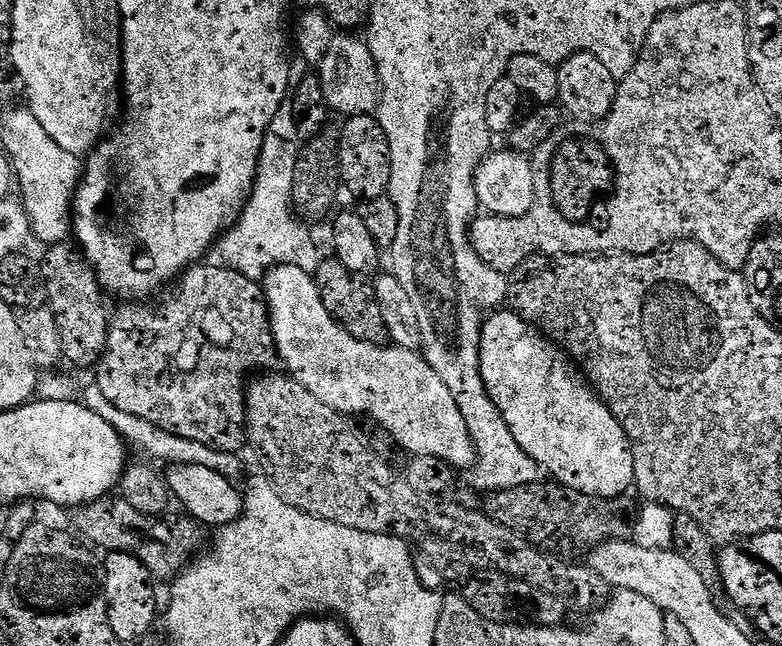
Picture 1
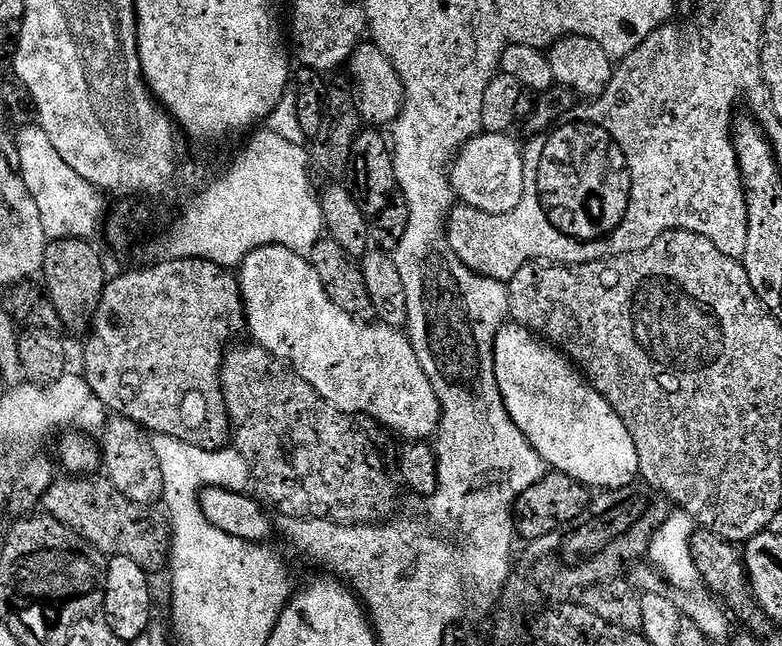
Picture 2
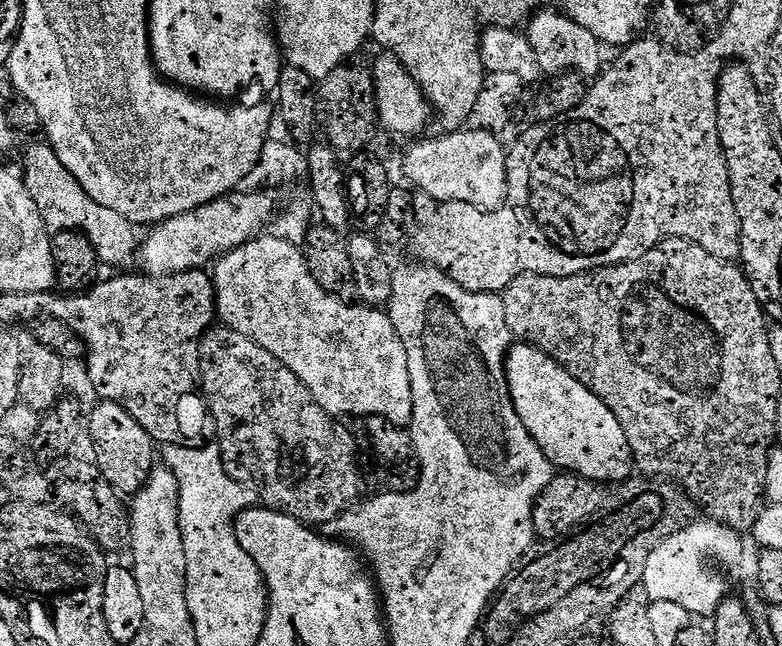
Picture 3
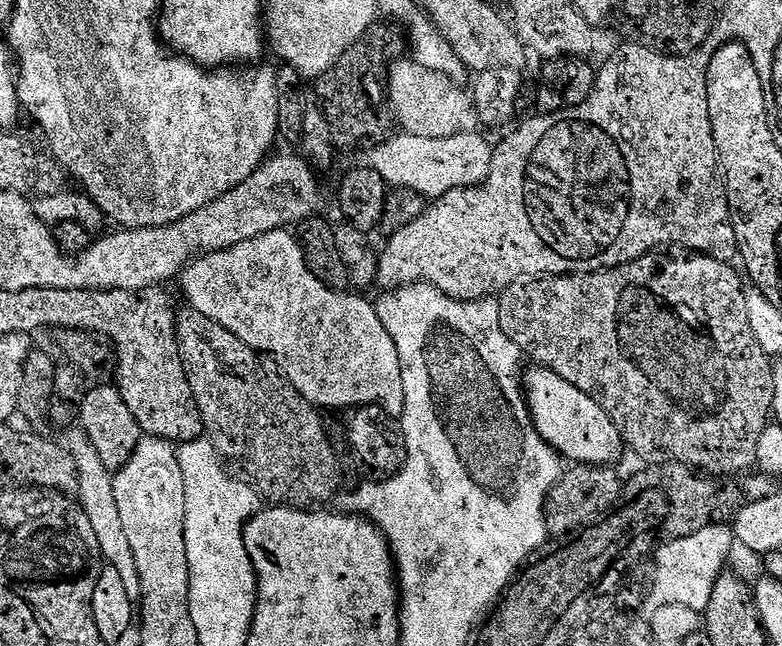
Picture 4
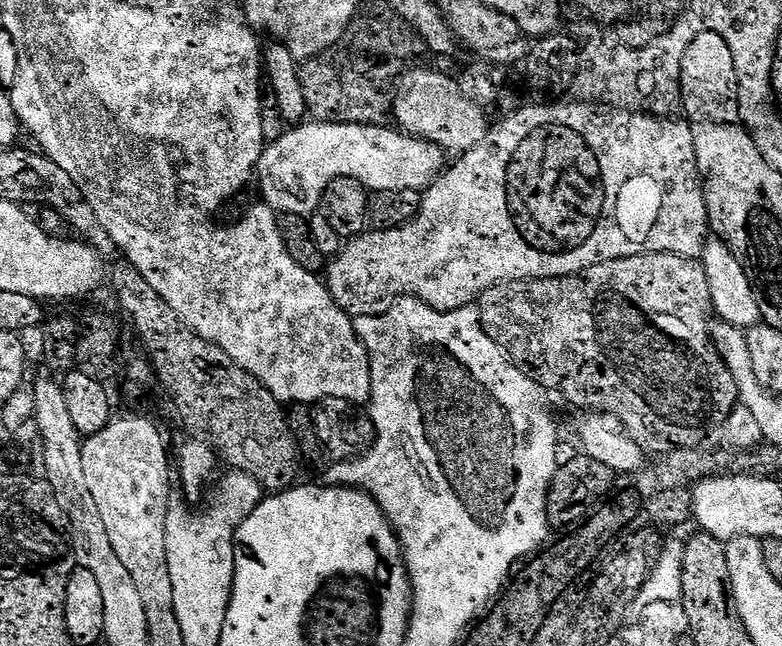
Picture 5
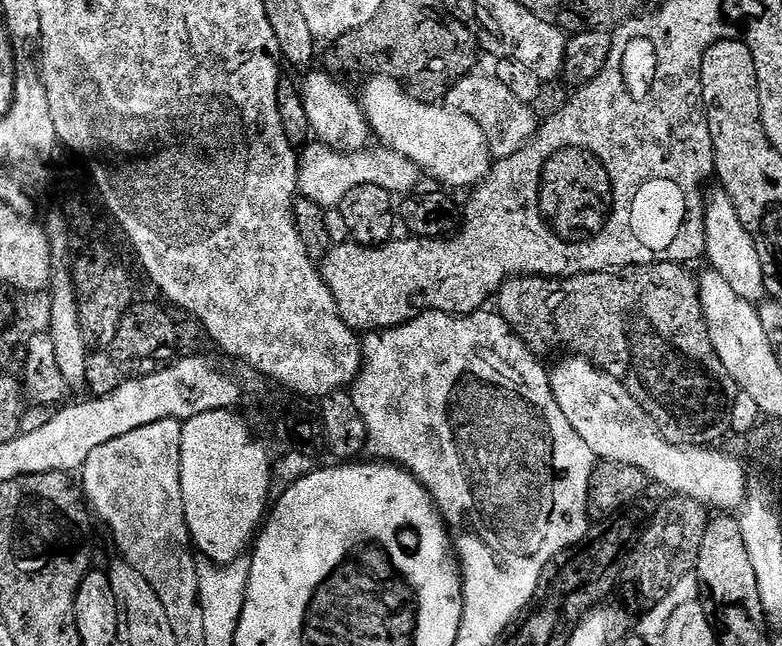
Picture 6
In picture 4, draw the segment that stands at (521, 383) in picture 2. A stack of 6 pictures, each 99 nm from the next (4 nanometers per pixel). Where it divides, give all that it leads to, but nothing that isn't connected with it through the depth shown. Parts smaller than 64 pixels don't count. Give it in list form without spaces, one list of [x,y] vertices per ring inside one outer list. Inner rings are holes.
[[[532,366],[529,369],[529,372],[527,369],[523,373],[522,387],[528,401],[528,412],[532,415],[532,425],[555,452],[565,461],[572,460],[568,462],[576,466],[608,466],[613,463],[611,460],[622,456],[620,432],[612,424],[612,419],[606,414],[606,410],[602,410],[602,406],[598,406],[598,402],[594,402],[594,398],[582,394],[582,390],[578,390],[578,386],[570,386],[570,382],[566,382],[566,378],[554,374],[554,370],[539,366]]]

